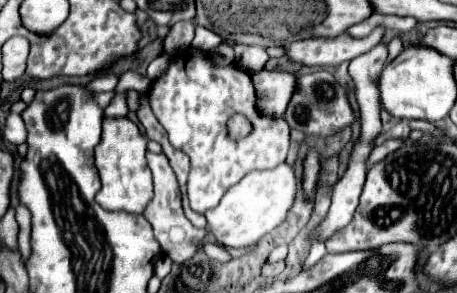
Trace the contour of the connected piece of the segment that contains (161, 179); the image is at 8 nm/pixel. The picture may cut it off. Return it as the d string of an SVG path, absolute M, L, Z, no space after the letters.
M148 151L148 167L152 169L154 177L154 199L144 211L144 217L150 221L154 229L154 237L160 241L162 251L174 261L174 263L184 263L188 261L200 247L200 239L204 237L204 229L196 229L184 215L182 211L182 197L180 197L180 185L176 181L176 175L168 163L168 157L164 155L154 155Z

